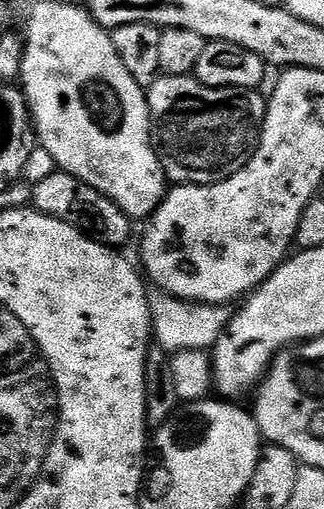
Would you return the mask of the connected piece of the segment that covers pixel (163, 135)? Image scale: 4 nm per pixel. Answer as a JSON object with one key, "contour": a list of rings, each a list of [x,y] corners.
{"contour":[[[161,76],[146,93],[152,146],[169,183],[213,186],[243,168],[260,144],[266,98],[259,89],[210,88],[194,76]]]}

